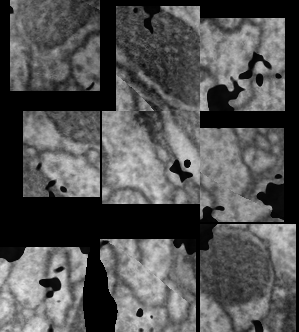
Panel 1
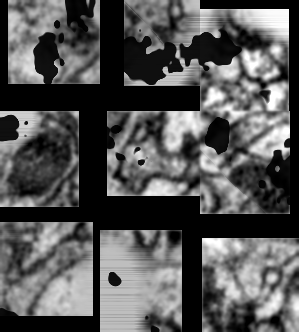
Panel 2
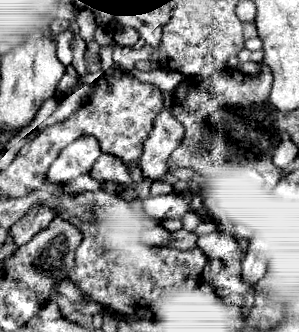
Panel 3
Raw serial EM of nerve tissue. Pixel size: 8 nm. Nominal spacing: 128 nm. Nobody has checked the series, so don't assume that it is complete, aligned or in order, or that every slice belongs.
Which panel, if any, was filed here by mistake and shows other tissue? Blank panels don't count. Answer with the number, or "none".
1

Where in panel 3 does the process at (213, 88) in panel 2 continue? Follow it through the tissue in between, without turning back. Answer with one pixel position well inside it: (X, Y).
(167, 82)

